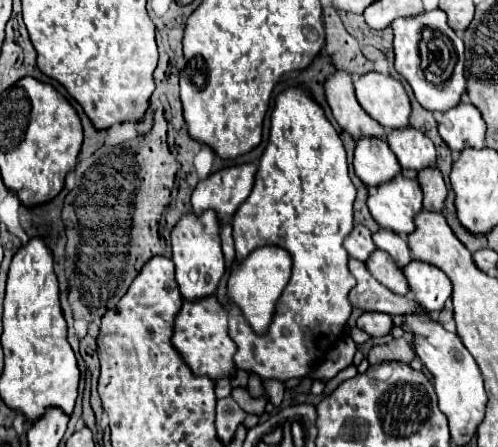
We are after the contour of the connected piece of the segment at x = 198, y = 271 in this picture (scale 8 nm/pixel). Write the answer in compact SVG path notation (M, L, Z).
M207 210L201 216L189 212L187 216L183 216L171 232L171 242L173 242L175 276L177 276L181 296L185 300L203 300L205 296L215 294L219 280L225 272L221 240L219 240L219 220L215 212Z

